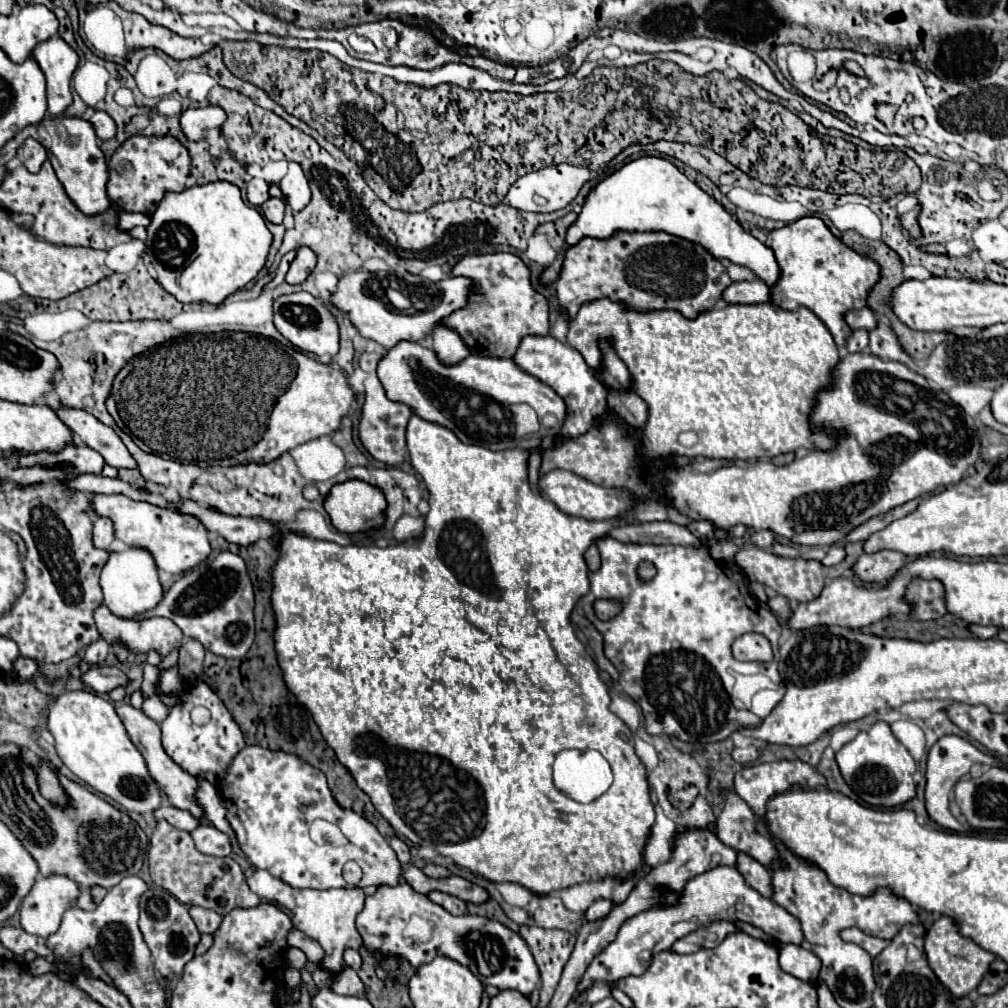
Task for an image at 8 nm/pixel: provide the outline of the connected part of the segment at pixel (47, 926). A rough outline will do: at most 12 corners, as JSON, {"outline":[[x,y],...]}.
{"outline":[[63,875],[39,879],[21,905],[21,929],[47,939],[75,905]]}

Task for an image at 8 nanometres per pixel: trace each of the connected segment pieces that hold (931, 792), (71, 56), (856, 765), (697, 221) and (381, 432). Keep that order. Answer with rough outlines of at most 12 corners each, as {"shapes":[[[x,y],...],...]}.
{"shapes":[[[957,735],[941,737],[927,757],[927,813],[965,833],[949,811],[955,783],[975,763],[995,765]],[[59,37],[39,43],[49,115],[73,103],[77,53]],[[883,721],[837,751],[873,807],[915,797],[917,763]],[[663,157],[629,161],[591,189],[565,249],[617,231],[663,231],[749,267],[781,273],[709,193]],[[363,353],[359,439],[385,465],[407,455],[411,409],[377,377],[381,353]]]}

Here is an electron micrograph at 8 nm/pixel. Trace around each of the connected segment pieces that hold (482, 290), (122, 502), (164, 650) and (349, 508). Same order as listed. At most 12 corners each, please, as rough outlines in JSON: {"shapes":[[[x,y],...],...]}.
{"shapes":[[[511,253],[463,257],[469,307],[443,325],[471,353],[513,357],[549,307]],[[121,493],[93,495],[117,539],[185,573],[211,553],[187,515]],[[105,605],[93,611],[107,643],[167,655],[183,641],[169,619],[129,621]],[[361,479],[335,483],[325,511],[335,529],[383,529],[385,493]]]}

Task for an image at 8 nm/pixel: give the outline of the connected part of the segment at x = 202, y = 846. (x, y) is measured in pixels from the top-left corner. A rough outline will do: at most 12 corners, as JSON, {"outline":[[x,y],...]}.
{"outline":[[211,825],[191,833],[205,855],[229,857],[231,839]]}

